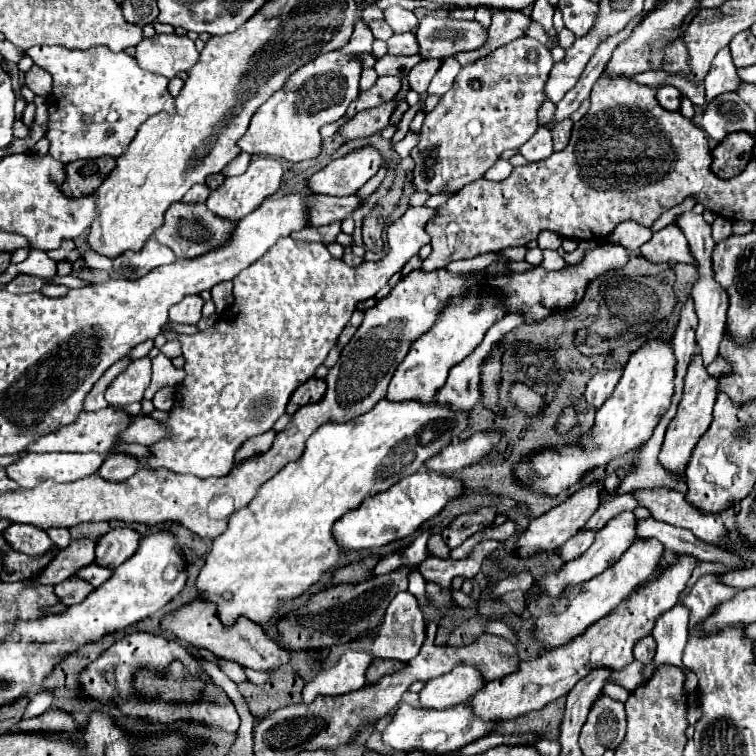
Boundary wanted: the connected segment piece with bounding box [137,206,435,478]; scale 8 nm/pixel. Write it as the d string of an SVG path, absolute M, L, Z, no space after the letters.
M409 208L387 228L387 256L377 262L365 260L359 266L347 266L343 260L333 258L327 246L321 242L281 238L269 252L265 252L265 256L261 256L261 260L233 278L235 302L215 320L211 328L191 336L163 330L167 340L177 338L183 346L185 378L177 386L177 400L171 408L171 416L165 420L165 426L169 428L167 436L149 446L147 458L137 458L141 468L163 468L175 474L193 474L199 478L227 476L235 466L235 454L243 442L271 430L273 424L285 414L293 390L315 376L315 370L325 362L329 350L337 344L337 338L355 312L357 304L373 298L395 272L401 272L407 260L415 256L421 246L429 244L425 224L433 216L433 208Z

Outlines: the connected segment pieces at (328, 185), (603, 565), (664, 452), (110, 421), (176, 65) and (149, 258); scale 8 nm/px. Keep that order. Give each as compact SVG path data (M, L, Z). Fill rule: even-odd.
M357 148L343 158L331 160L323 170L307 178L307 188L315 194L351 196L377 174L381 164L381 154L375 148Z
M623 512L621 516L613 518L609 526L605 526L605 528L601 528L597 532L593 546L583 556L579 556L573 562L567 562L559 572L547 574L541 582L535 584L535 588L543 588L543 590L549 592L551 598L557 598L563 592L565 586L569 586L569 584L583 584L583 582L591 580L593 576L601 574L603 570L607 570L609 566L613 566L633 542L635 542L635 516L633 516L633 512Z
M693 356L693 362L689 364L689 370L687 370L687 376L685 376L685 388L683 388L683 400L679 404L679 410L677 410L677 416L671 420L669 424L669 432L665 434L665 442L663 442L663 448L659 452L659 464L675 474L675 476L683 476L685 472L685 466L689 462L689 456L695 448L695 444L699 442L699 438L707 432L709 424L711 424L711 412L713 412L713 404L715 404L715 380L705 372L705 366L703 366L703 360L701 356Z
M105 408L101 412L83 412L81 416L77 416L77 420L73 424L67 424L65 428L59 428L57 432L51 432L49 436L41 436L41 440L35 440L33 444L29 444L29 448L25 452L99 452L99 454L109 454L109 448L113 448L113 444L117 444L117 432L121 432L121 428L125 428L125 424L129 424L129 416L125 412L115 412L113 408Z
M157 34L137 44L135 58L141 68L173 78L179 72L193 68L193 64L199 60L199 52L195 42L187 36Z
M151 238L141 252L125 252L125 256L113 260L113 266L115 270L123 272L127 280L137 280L157 266L173 264L173 260L175 254L165 244L159 244L155 238Z

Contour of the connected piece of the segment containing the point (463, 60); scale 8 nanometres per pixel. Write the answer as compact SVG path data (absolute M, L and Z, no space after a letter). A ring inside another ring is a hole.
M501 10L501 12L495 12L493 14L493 20L491 20L491 26L487 28L487 42L473 50L473 52L463 52L463 54L457 54L455 58L459 60L461 66L467 66L467 64L473 64L475 60L491 54L493 50L497 50L499 46L505 46L509 44L509 40L517 40L517 38L523 38L527 28L531 24L531 18L525 16L523 12L519 10Z

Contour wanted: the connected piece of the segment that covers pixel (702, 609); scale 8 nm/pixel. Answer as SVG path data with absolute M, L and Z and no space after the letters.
M703 576L699 578L699 582L693 586L693 590L689 592L689 596L685 598L685 606L691 610L691 622L689 628L697 628L709 614L713 608L717 608L717 604L729 600L729 596L733 596L737 590L731 586L725 586L717 580L717 576Z

